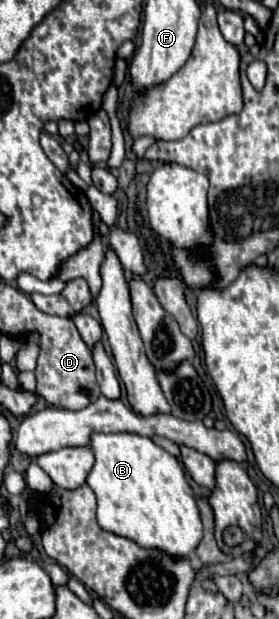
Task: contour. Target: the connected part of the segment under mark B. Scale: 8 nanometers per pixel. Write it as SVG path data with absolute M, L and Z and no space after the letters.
M119 432L119 434L93 434L91 450L95 454L95 466L89 472L87 484L97 496L97 522L103 530L129 538L141 548L155 548L171 558L187 558L195 552L203 538L203 526L199 508L193 498L193 490L185 480L181 462L157 446L151 438Z

